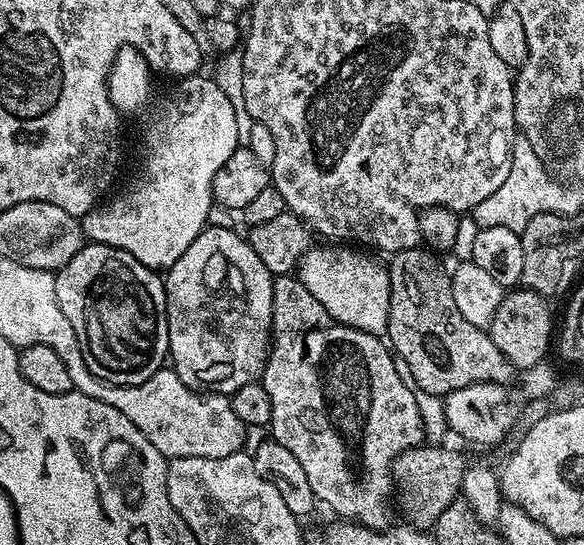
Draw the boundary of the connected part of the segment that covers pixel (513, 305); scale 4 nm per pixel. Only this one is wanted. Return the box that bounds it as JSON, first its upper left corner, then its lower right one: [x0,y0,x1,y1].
[488,287,556,371]

